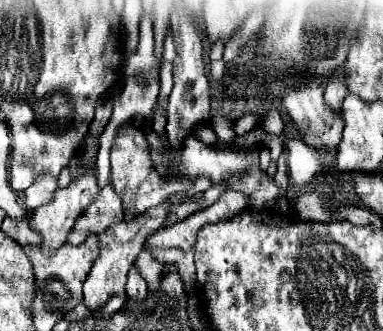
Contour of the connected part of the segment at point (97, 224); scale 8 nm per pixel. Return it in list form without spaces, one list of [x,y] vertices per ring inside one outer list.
[[[108,183],[100,189],[96,201],[74,221],[74,227],[68,233],[68,243],[78,245],[88,233],[100,233],[118,219],[122,219],[122,201]]]

